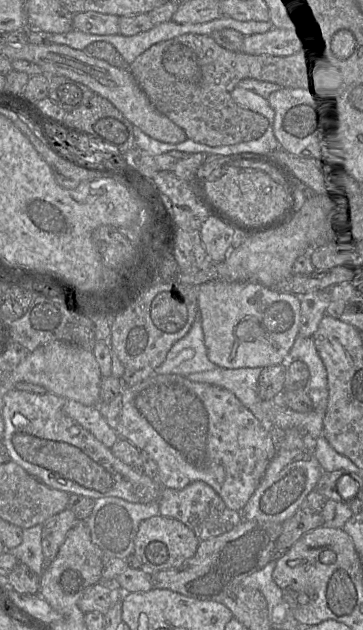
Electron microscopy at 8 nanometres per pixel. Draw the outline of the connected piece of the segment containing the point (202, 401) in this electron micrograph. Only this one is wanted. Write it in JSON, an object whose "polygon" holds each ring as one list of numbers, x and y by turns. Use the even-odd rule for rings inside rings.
{"polygon":[[156,374,146,380,131,387,125,387,122,395,118,395,109,403,102,403,101,400,96,405,104,416,108,424,117,432,119,437,123,437,133,443,140,450,148,452,158,466,158,481,162,488,183,489,187,485,202,481,211,486,222,498,228,508,234,511,242,511,250,497,255,492,265,471,277,452,277,446,268,430,268,425,261,423,230,391,221,387,203,382,193,382,187,376,180,374]]}

